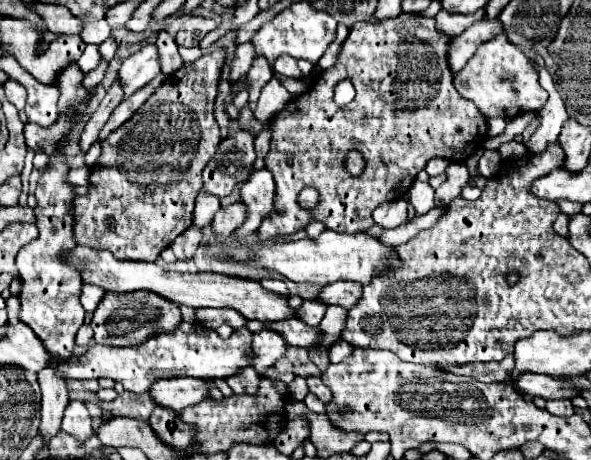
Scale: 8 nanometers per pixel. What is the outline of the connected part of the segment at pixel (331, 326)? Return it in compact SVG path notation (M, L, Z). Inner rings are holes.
M327 306L325 318L319 324L319 330L323 332L325 346L331 346L343 332L343 322L347 322L347 310L341 306Z

